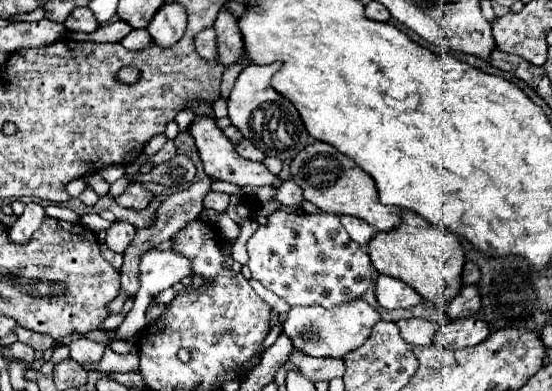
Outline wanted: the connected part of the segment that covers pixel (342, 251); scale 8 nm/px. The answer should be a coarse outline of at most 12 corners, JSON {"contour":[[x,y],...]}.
{"contour":[[275,211],[249,269],[289,305],[337,307],[373,283],[337,215]]}

